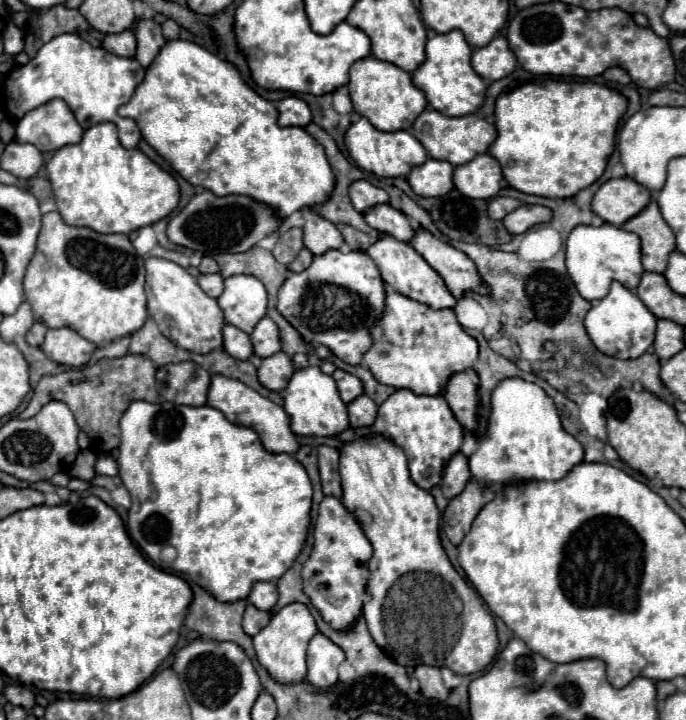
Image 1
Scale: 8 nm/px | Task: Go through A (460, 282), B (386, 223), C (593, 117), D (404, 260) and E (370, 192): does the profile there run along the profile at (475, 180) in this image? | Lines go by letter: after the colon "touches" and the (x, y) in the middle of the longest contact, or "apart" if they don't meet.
A: apart
B: apart
C: touches (499, 165)
D: apart
E: apart

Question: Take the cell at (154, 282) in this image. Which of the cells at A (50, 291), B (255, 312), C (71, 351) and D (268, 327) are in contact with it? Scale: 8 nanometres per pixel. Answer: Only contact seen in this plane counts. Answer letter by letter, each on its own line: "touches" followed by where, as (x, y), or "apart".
A: touches (144, 288)
B: touches (221, 310)
C: apart
D: apart

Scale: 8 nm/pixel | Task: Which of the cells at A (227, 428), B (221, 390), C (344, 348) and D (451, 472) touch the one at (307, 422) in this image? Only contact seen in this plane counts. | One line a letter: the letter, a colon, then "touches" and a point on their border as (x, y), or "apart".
A: apart
B: touches (290, 421)
C: apart
D: apart

